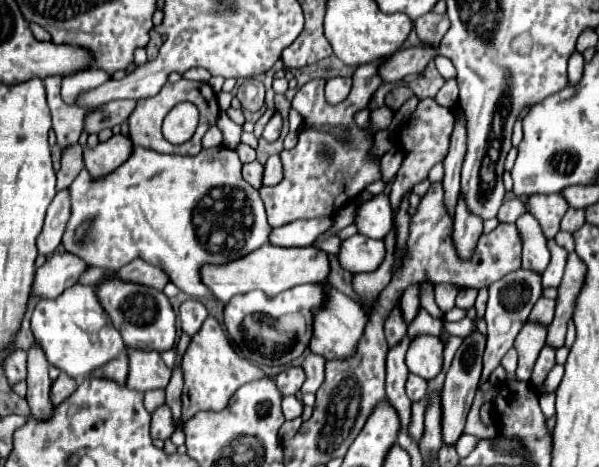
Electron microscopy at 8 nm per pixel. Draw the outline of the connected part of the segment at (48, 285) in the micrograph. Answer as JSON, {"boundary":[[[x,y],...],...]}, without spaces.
{"boundary":[[[69,252],[53,254],[41,268],[37,268],[31,294],[39,298],[57,298],[65,288],[77,282],[85,268],[87,264]]]}

